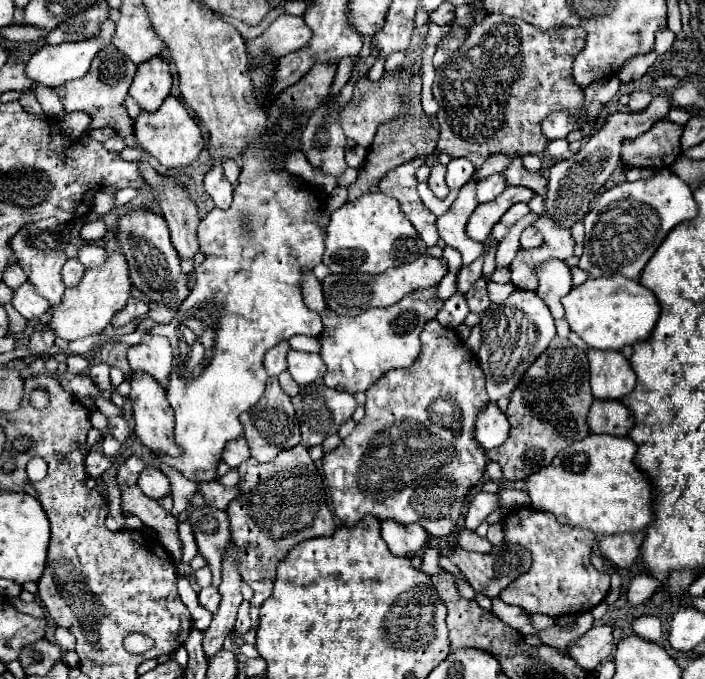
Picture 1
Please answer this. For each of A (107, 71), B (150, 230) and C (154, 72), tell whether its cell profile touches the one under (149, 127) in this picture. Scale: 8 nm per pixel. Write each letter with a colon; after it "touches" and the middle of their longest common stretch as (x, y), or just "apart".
A: touches (133, 132)
B: apart
C: touches (158, 107)

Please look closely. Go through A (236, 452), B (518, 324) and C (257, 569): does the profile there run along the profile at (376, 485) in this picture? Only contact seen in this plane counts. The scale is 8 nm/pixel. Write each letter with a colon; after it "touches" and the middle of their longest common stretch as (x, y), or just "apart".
A: apart
B: touches (484, 377)
C: touches (325, 484)

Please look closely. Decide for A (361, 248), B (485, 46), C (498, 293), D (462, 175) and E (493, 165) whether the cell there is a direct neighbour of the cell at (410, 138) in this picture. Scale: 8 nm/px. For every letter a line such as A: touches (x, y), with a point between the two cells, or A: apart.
A: touches (359, 196)
B: touches (438, 132)
C: apart
D: apart
E: apart

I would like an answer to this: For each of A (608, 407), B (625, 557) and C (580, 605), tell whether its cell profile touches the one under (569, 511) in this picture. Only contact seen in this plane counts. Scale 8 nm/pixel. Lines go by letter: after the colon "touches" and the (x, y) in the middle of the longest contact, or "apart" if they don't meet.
A: touches (608, 433)
B: touches (621, 532)
C: touches (583, 528)

